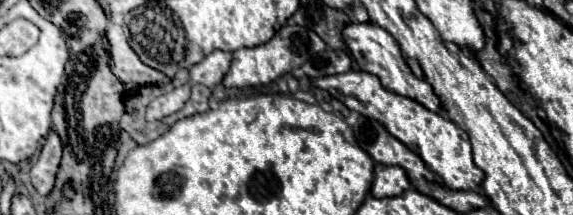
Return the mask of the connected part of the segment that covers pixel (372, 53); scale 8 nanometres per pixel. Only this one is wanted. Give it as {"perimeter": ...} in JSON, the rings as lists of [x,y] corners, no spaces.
{"perimeter":[[[367,22],[367,24],[349,24],[349,26],[343,30],[343,40],[347,42],[347,46],[349,46],[353,58],[355,58],[357,64],[359,64],[359,68],[361,68],[363,72],[375,74],[387,90],[397,92],[397,94],[401,94],[401,96],[407,96],[407,98],[411,98],[411,100],[417,100],[419,104],[423,104],[423,106],[425,106],[427,110],[431,110],[431,112],[445,114],[443,104],[439,102],[439,96],[431,90],[431,84],[429,84],[425,78],[417,78],[417,76],[411,72],[411,68],[407,66],[405,58],[401,56],[399,44],[395,42],[395,38],[393,38],[387,30],[383,30],[383,28],[379,28],[377,24],[371,24],[371,22]]]}

